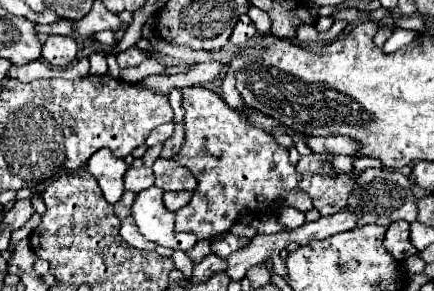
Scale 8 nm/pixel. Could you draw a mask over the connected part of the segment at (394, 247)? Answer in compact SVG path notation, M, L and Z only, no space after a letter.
M392 222L392 226L388 226L384 246L398 262L408 256L418 254L418 250L410 242L410 224L408 222Z

